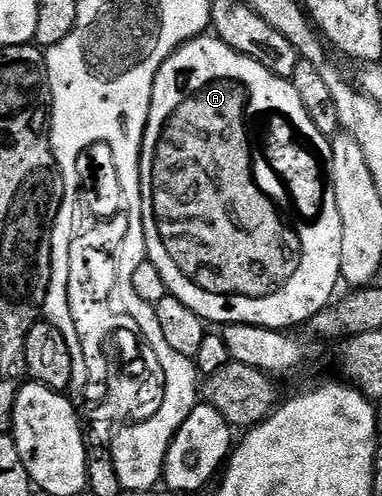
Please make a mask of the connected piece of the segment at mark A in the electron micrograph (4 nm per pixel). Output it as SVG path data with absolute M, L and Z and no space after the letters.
M205 33L198 39L190 40L164 62L162 69L158 69L140 154L140 192L147 262L156 266L164 282L163 290L182 301L186 309L194 309L200 319L224 319L255 327L292 329L288 327L307 324L333 302L332 294L342 283L342 217L338 217L338 197L332 184L332 139L318 133L314 121L310 121L310 113L302 109L302 101L291 81L278 77L258 61L230 49L230 45L216 38L215 34Z

